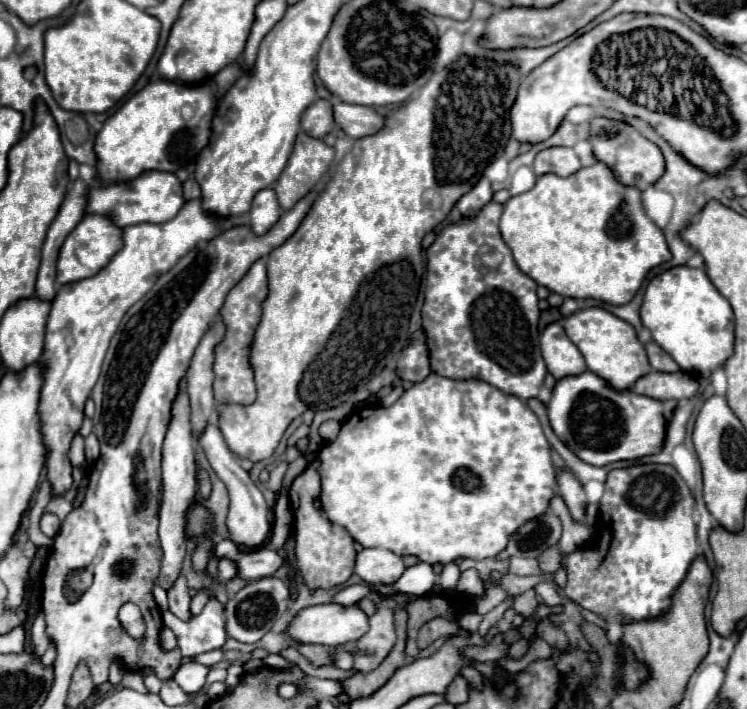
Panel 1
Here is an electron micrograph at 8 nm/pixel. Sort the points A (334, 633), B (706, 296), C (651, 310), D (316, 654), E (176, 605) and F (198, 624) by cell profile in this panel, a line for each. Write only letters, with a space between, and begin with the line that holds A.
A
B C
D
E
F

